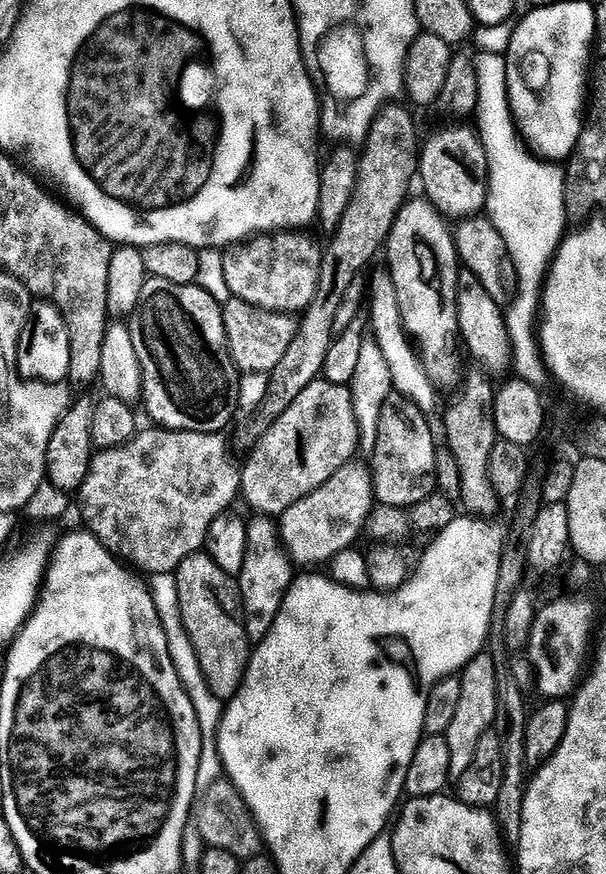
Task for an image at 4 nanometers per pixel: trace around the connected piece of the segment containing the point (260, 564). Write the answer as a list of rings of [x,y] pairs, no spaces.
[[[256,514],[247,521],[247,551],[244,566],[238,575],[241,604],[244,607],[244,625],[249,640],[254,644],[264,640],[270,626],[276,621],[281,604],[294,579],[294,565],[288,549],[280,539],[277,521],[266,514]]]

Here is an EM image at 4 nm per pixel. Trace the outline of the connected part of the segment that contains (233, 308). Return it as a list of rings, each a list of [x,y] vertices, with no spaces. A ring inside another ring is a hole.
[[[233,296],[223,305],[223,309],[223,324],[226,326],[228,349],[237,369],[241,373],[265,372],[265,374],[271,374],[275,372],[297,336],[299,321],[289,313],[254,307],[253,304]]]

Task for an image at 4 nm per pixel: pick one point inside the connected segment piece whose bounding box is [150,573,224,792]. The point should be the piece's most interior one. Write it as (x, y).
(208, 707)

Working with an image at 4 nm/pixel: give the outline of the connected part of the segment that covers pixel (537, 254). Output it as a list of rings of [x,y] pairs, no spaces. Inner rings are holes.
[[[508,143],[496,144],[496,148],[490,147],[486,152],[486,166],[488,162],[487,183],[487,219],[502,234],[506,242],[506,250],[516,267],[518,274],[518,286],[516,299],[507,309],[506,317],[509,332],[509,341],[512,343],[513,371],[515,375],[542,390],[548,380],[550,371],[547,361],[543,356],[541,337],[538,335],[538,321],[542,316],[542,301],[544,299],[544,282],[548,279],[552,262],[556,258],[556,250],[565,239],[564,232],[564,180],[566,184],[566,172],[559,163],[545,162],[537,158],[527,147],[519,143],[514,148],[508,148]]]

